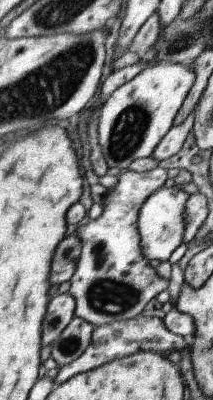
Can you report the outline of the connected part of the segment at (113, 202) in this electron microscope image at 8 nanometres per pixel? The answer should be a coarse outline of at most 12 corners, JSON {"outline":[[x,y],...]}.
{"outline":[[166,169],[120,174],[67,292],[92,326],[134,318],[167,280],[142,256],[138,210]]}

